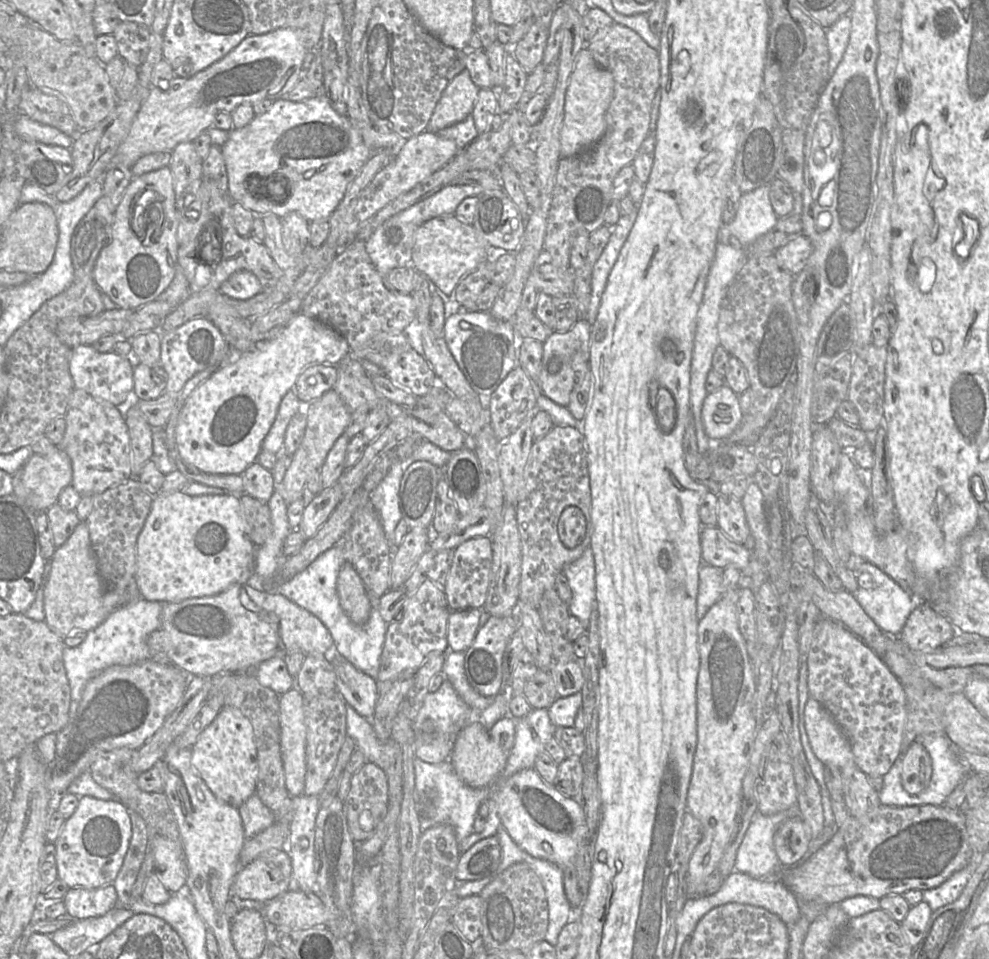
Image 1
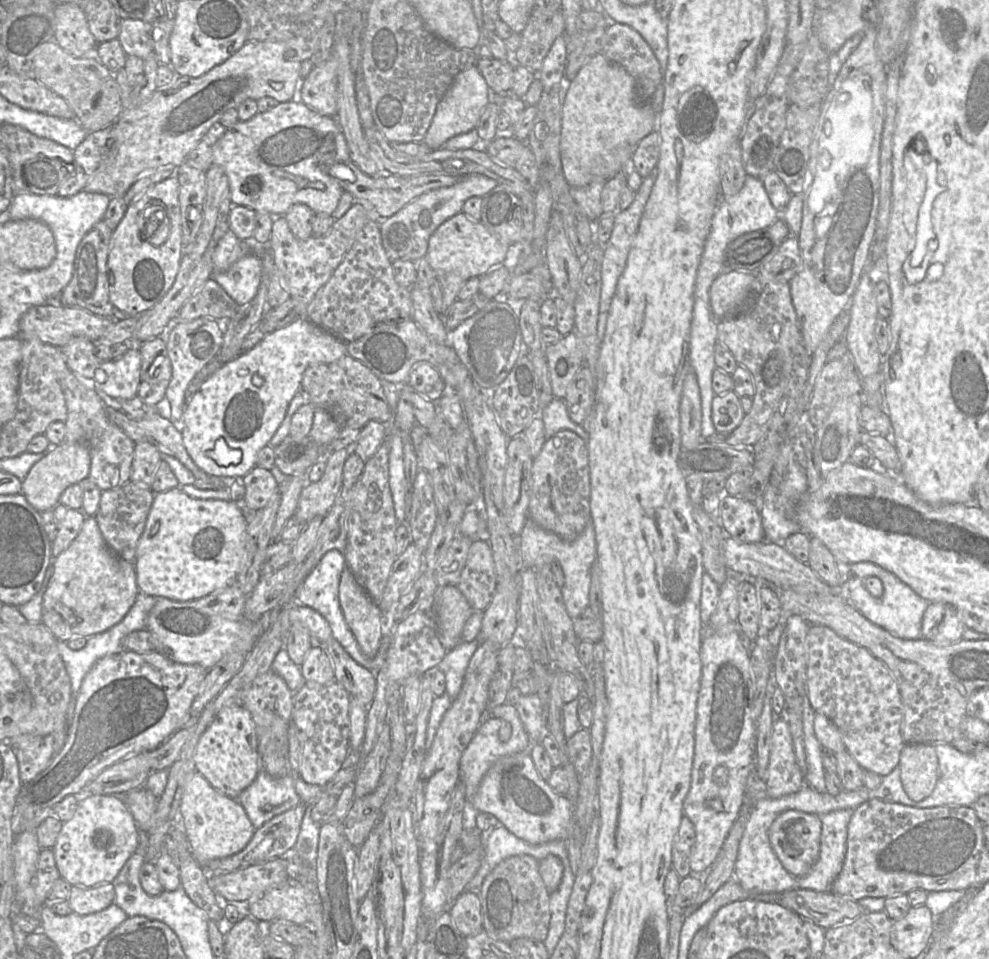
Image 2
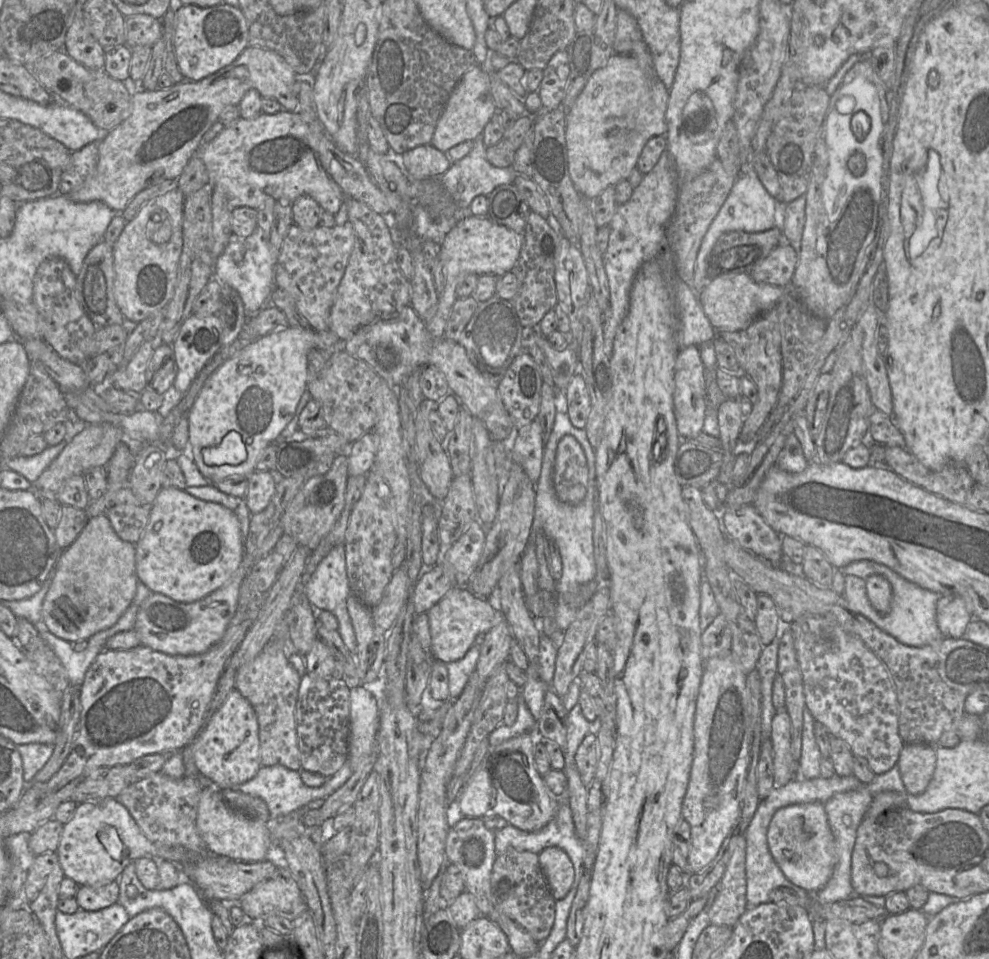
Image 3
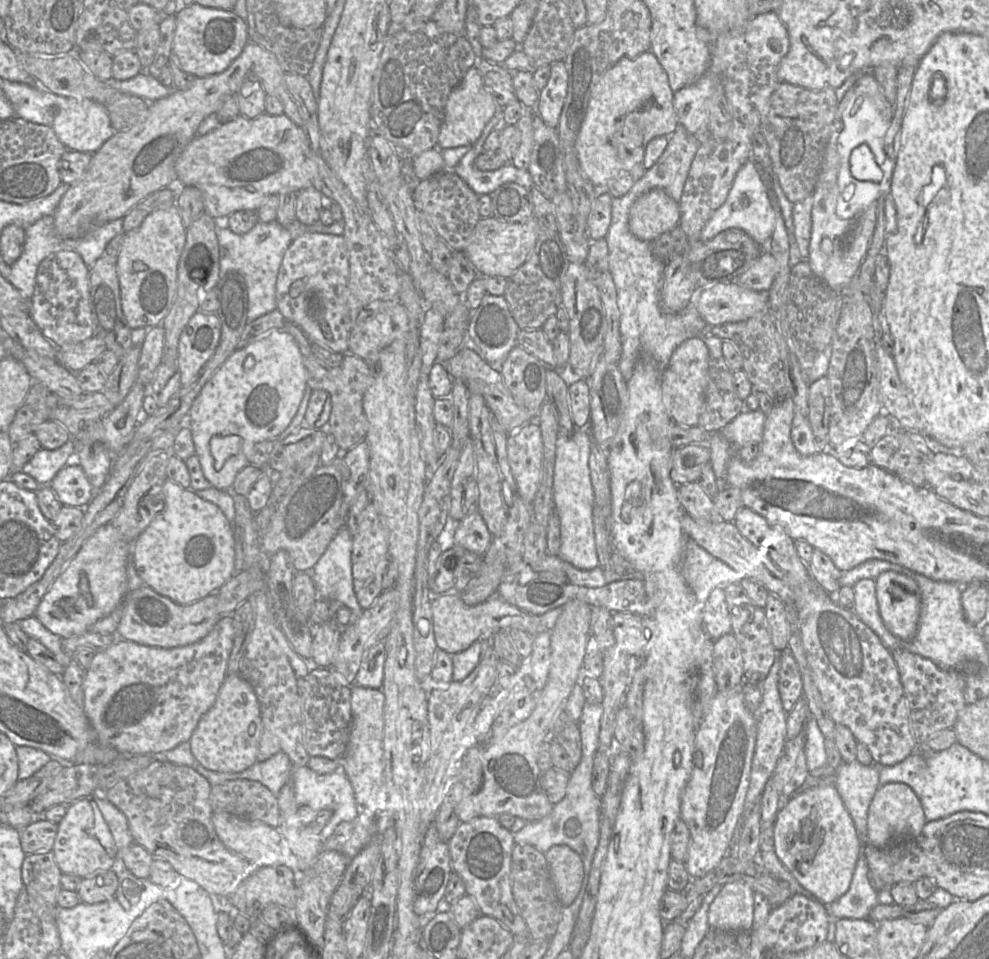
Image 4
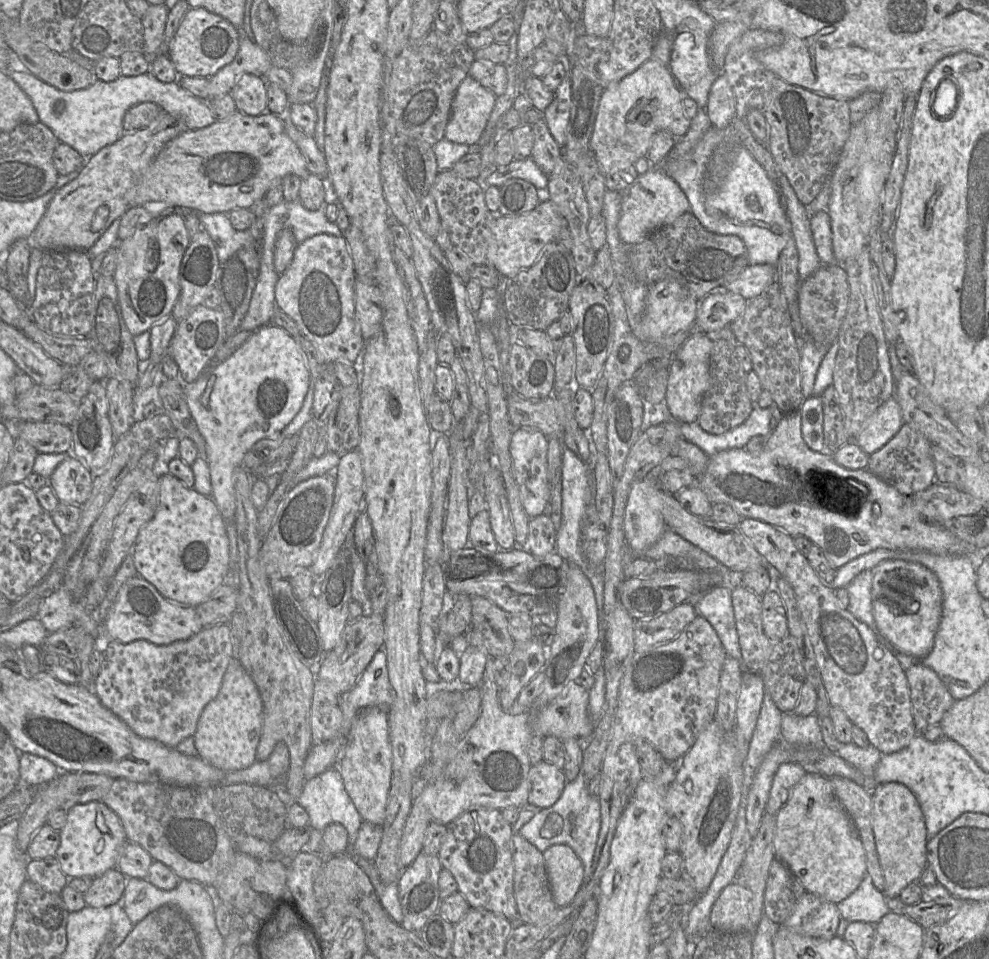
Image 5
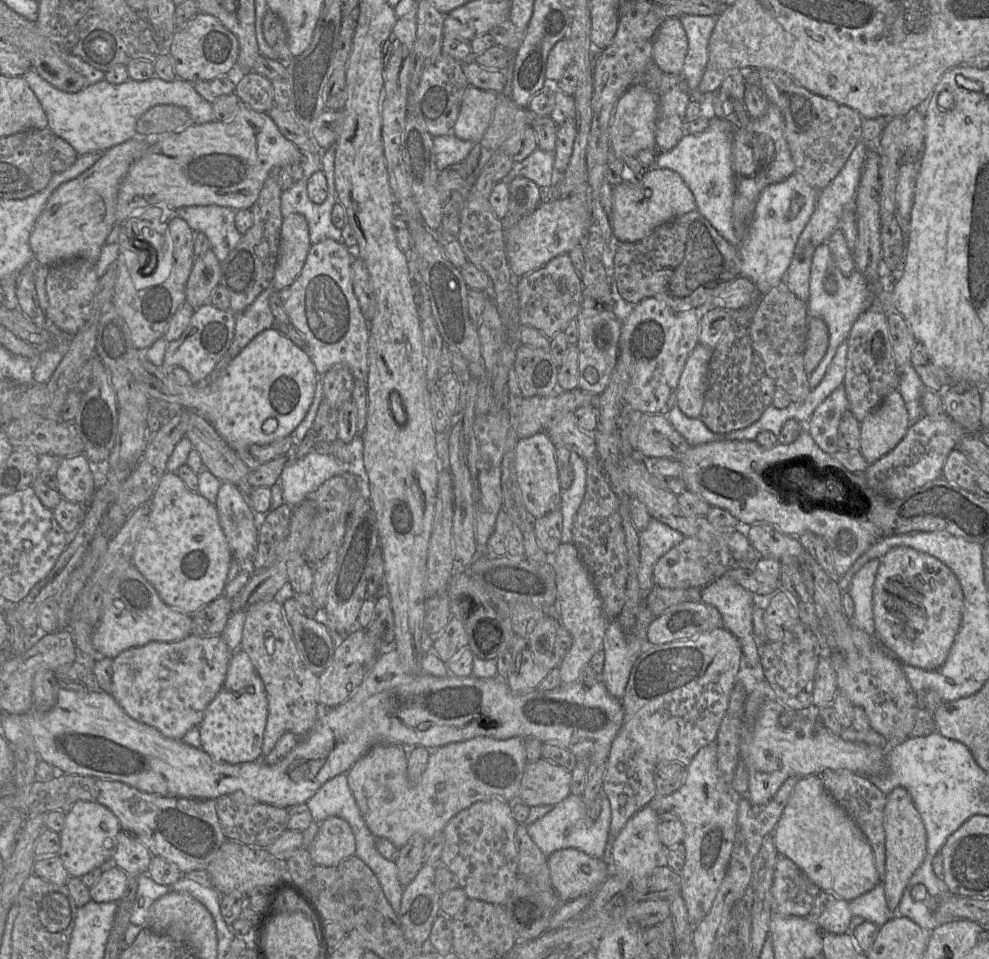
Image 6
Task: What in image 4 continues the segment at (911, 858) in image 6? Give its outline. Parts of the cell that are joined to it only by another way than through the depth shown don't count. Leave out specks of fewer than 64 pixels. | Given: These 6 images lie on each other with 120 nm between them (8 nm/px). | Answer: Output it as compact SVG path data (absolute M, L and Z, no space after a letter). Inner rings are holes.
M904 783L879 786L869 808L867 842L876 848L886 848L897 839L917 837L926 822L920 800L909 786Z

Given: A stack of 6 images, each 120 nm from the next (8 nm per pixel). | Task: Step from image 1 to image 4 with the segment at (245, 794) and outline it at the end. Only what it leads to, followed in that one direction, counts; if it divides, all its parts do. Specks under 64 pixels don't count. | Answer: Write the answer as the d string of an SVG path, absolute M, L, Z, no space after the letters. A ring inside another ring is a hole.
M227 674L214 705L192 734L190 745L202 767L218 773L240 773L257 762L262 733L260 704L253 687L240 674Z

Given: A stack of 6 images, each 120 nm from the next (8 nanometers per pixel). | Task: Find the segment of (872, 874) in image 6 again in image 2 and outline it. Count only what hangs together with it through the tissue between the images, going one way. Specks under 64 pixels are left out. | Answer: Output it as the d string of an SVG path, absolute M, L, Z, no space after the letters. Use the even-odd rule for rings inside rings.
M787 810L778 815L768 829L768 838L773 852L783 868L794 877L806 875L816 863L820 850L820 816L798 810Z

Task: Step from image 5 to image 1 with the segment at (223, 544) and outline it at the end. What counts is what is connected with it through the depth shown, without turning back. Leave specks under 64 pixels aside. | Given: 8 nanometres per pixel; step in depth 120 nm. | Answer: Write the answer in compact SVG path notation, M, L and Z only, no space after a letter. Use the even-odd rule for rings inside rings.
M180 491L171 493L158 493L153 497L150 512L144 526L139 533L136 543L136 572L135 579L140 597L148 601L157 601L163 604L179 603L189 598L209 597L219 594L235 583L255 585L253 562L256 547L246 533L246 523L242 517L240 498L229 493L222 495L189 496Z

